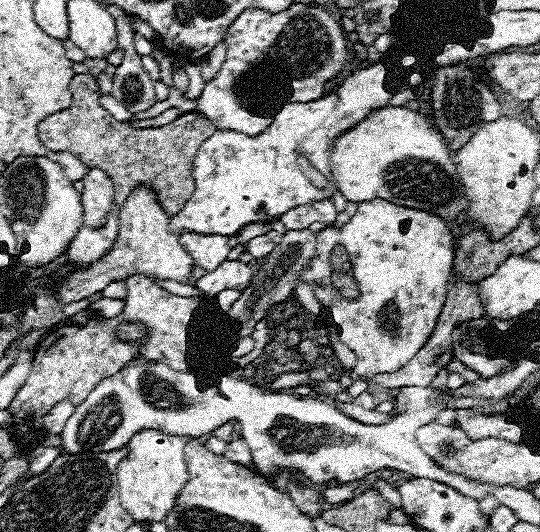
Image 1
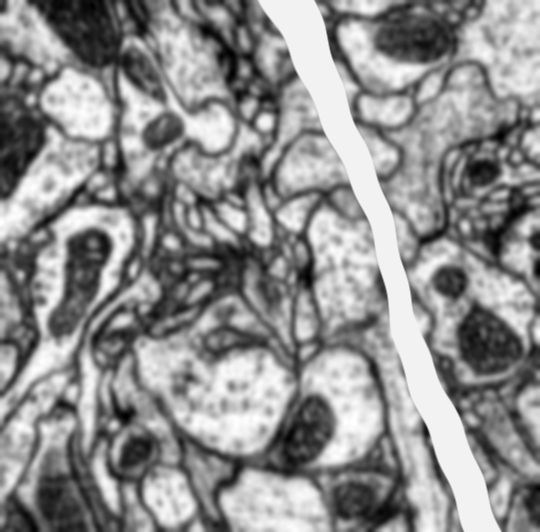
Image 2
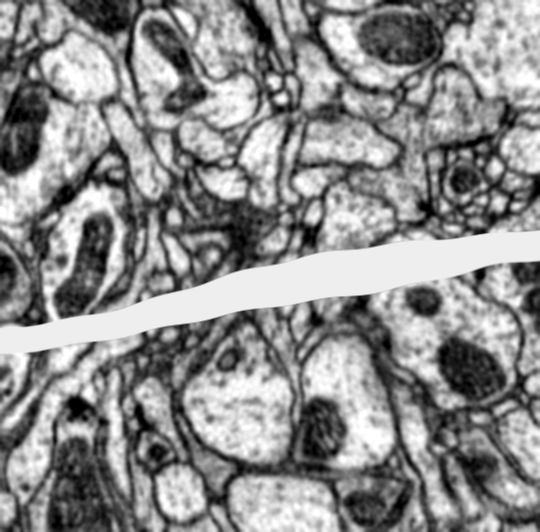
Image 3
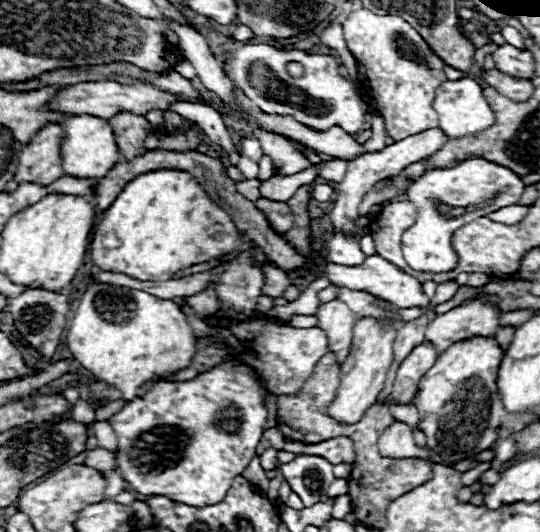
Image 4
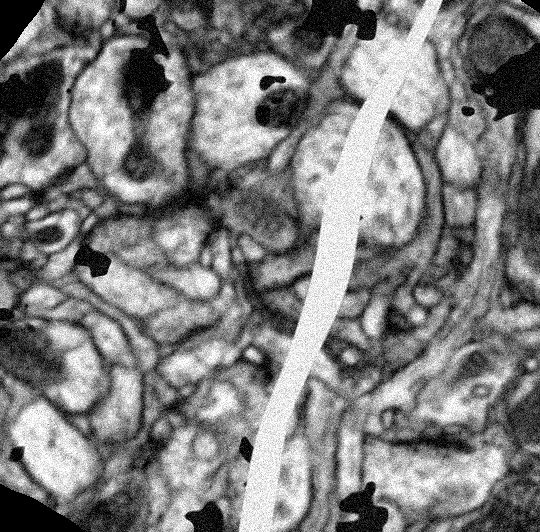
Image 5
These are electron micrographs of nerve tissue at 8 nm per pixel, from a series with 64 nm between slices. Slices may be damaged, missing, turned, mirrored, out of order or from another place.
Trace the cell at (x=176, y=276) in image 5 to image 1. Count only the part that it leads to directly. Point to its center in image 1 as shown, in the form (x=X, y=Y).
(x=208, y=250)

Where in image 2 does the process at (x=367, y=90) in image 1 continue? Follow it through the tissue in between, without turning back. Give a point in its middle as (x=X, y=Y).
(x=349, y=258)

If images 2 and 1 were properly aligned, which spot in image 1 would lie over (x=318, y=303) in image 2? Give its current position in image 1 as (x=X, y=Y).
(x=289, y=203)

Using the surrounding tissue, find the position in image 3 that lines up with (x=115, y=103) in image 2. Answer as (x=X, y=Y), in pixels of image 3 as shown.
(x=129, y=73)

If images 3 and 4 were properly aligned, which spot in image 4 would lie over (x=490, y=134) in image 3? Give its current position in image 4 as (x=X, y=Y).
(x=352, y=513)

